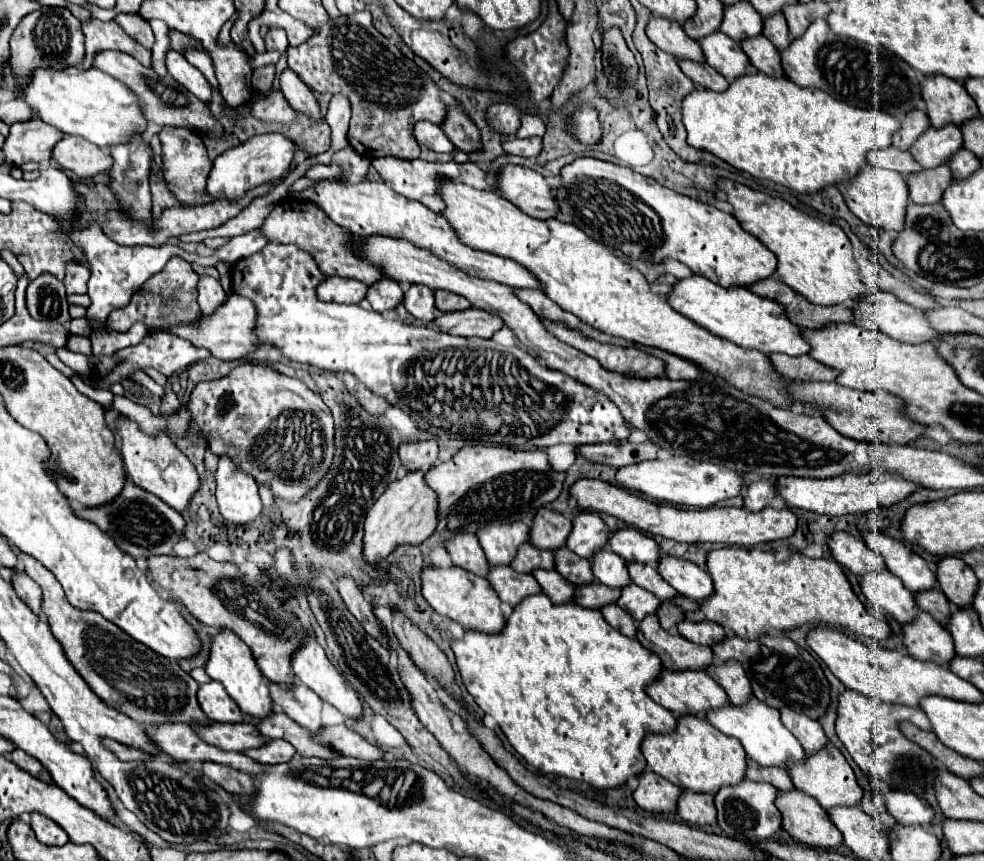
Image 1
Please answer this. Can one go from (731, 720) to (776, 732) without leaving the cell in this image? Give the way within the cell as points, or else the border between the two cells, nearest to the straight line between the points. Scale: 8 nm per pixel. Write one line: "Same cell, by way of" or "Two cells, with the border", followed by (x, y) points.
Same cell, by way of (770, 721)

